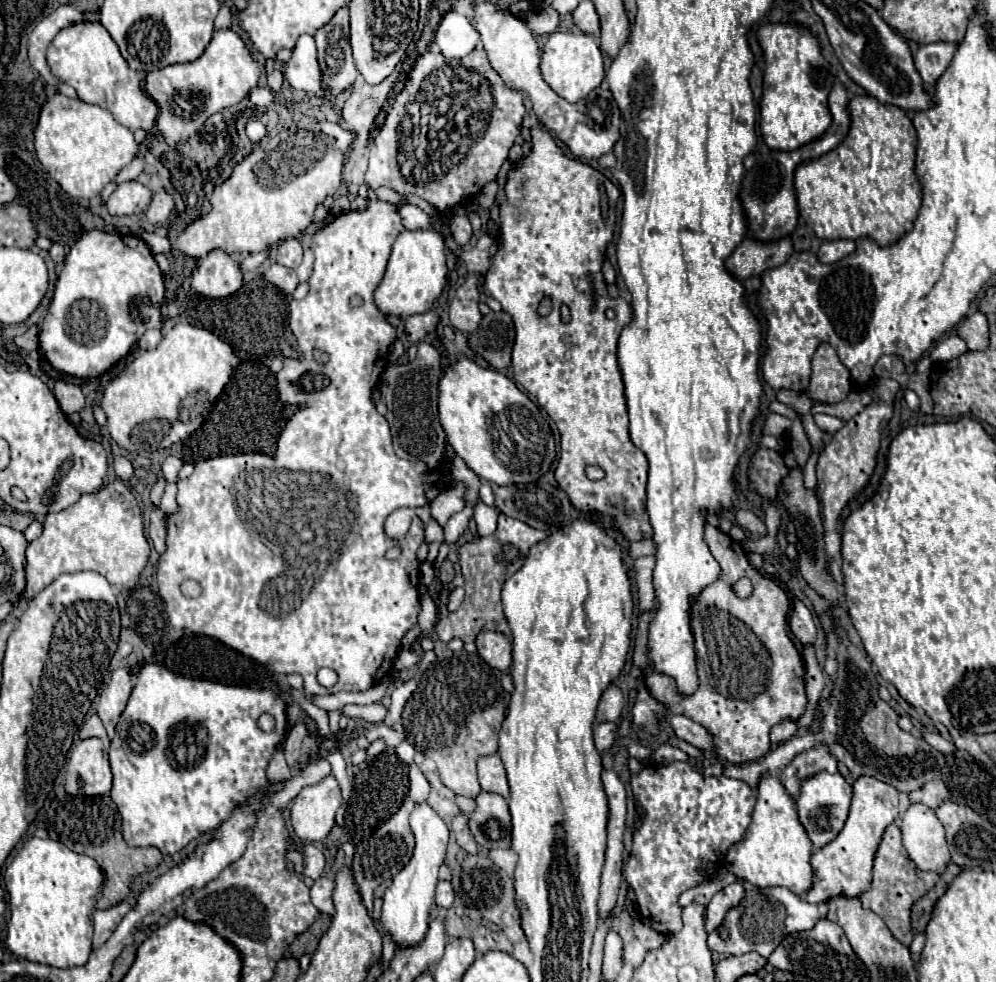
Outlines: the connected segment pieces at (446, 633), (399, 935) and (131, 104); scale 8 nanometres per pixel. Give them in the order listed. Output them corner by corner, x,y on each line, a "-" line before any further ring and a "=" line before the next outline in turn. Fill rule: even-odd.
499,514
499,526
491,536
473,538
471,542
467,542
465,546
459,548
461,574
465,580
465,598
463,598
463,604
455,612
441,616
435,626
437,636
445,644
451,638
461,638
463,642
471,642
471,640
475,640
479,630
495,630
505,636
511,636
511,630
505,622
503,608
501,608
501,598
499,598
501,586
503,586
505,578
509,578
509,574
515,574
523,566
523,562
529,554
529,548
533,544
541,542
541,538
547,538
547,534
541,530
533,530
531,526
527,526
521,520
=
417,804
411,814
411,830
415,836
415,850
409,860
409,864
393,878
393,884
385,890
383,896
383,912
379,918
379,932
389,934
393,938
393,944
399,948
419,946
427,934
427,916
435,904
435,884
437,884
437,870
443,864
445,848
449,840
449,830
445,822
437,816
437,812
423,804
=
79,22
61,30
49,44
47,64
57,78
75,88
83,102
109,110
115,120
129,130
151,130
155,126
157,106
141,88
145,72
133,72
129,66
125,66
117,44
99,22

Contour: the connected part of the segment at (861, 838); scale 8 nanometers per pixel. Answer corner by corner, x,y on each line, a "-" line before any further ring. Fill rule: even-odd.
859,776
853,782
853,800
851,800
851,812
845,822
845,828
841,834
829,842
829,846
823,846
821,850
815,850
811,858
811,868
815,874
811,890
805,894
807,902
821,902
821,898
829,900
833,894
849,894
859,896
865,892
871,884
871,868
873,858
877,852
877,846
883,838
883,832
889,824
895,822
899,816
899,792
871,776

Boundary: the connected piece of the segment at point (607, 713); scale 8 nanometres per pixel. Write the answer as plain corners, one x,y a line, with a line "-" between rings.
611,684
601,696
601,702
597,708
597,722
617,722
617,718
623,712
623,706
625,702
623,702
621,690

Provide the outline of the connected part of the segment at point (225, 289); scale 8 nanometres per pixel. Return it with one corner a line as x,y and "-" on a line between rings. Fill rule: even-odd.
213,250
197,262
197,270
193,272
193,280
191,280
191,292
205,296
205,298
219,298
219,296
229,296
237,292
241,284
243,284
243,276
235,258
225,254
223,250

